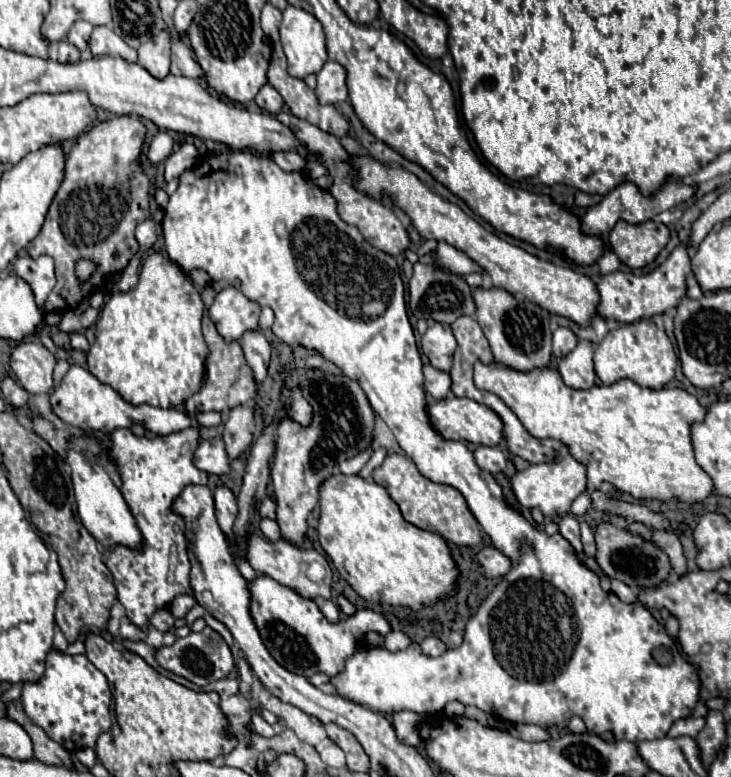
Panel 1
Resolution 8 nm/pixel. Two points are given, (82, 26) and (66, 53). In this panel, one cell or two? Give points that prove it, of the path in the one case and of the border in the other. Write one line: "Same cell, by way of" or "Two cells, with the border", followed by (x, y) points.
Two cells, with the border (66, 39), (68, 42), (70, 42), (70, 44), (76, 46), (76, 48), (78, 48), (78, 50), (80, 50), (80, 52), (83, 55)

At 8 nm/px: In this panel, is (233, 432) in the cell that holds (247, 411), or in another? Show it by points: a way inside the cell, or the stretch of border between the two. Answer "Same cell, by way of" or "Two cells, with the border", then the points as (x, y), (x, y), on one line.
Same cell, by way of (243, 424)

